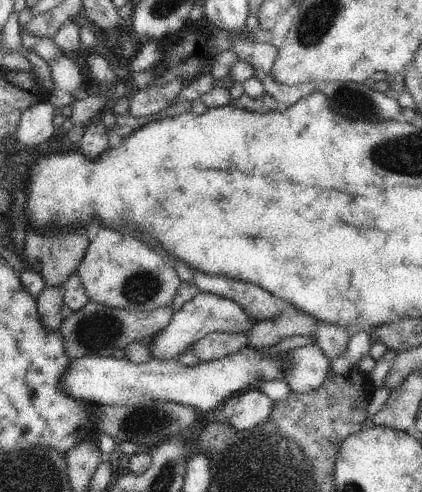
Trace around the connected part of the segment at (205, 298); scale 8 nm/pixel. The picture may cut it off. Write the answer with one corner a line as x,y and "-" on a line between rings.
200,291
190,302
183,304
178,312
173,314
172,320
164,330
157,332
149,341
151,360
176,361
180,354
188,353
192,345
208,334
218,331
247,334
254,322
256,321
251,319
238,303

